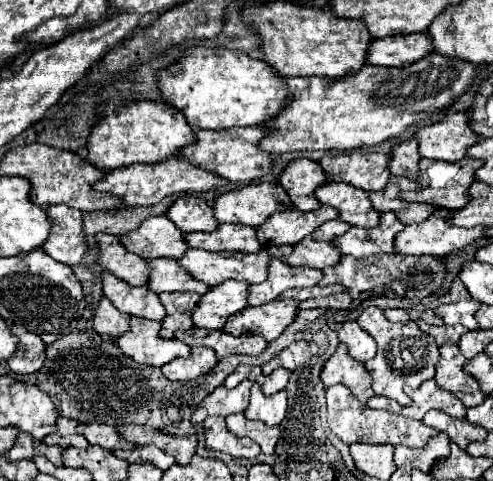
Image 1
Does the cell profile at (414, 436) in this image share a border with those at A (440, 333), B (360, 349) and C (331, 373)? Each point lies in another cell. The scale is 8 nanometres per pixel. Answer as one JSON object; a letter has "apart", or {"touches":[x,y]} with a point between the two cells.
{"A":"apart","B":"apart","C":{"touches":[349,391]}}

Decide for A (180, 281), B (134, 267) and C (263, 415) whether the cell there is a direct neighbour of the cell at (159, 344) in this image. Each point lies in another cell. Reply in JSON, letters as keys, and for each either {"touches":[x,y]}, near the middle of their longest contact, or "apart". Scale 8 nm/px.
{"A":"apart","B":"apart","C":"apart"}

